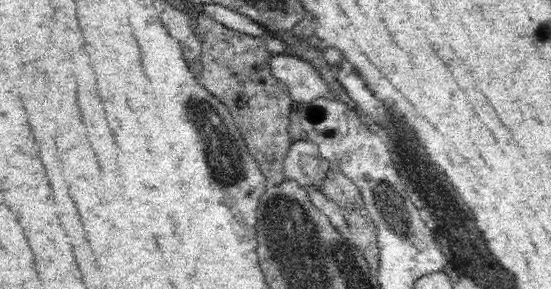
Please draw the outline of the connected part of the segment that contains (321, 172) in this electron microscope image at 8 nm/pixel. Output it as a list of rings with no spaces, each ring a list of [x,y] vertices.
[[[292,142],[283,163],[283,177],[286,180],[296,180],[306,190],[316,186],[321,191],[329,169],[329,161],[320,155],[314,143]]]

